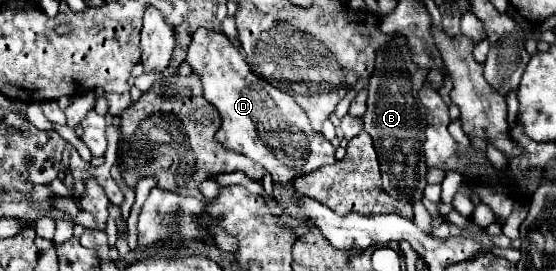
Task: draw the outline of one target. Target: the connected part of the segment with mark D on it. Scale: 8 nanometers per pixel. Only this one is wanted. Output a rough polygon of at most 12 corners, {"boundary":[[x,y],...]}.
{"boundary":[[223,33],[187,63],[219,111],[217,141],[289,183],[335,163],[293,95]]}

